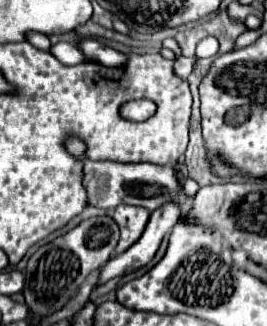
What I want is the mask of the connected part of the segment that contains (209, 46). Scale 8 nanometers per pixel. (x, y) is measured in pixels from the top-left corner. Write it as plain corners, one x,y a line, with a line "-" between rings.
206,37
196,47
196,57
212,57
219,49
219,42
215,37

